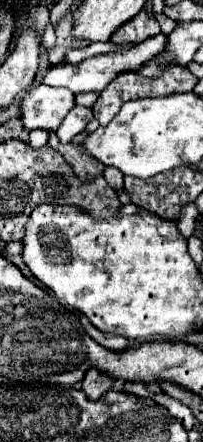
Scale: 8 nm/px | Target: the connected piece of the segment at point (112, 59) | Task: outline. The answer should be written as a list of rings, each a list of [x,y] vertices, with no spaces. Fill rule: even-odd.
[[[159,33],[157,37],[151,37],[143,43],[139,43],[137,47],[129,49],[129,51],[117,51],[117,53],[109,53],[109,55],[97,55],[97,57],[89,57],[89,59],[83,59],[81,63],[65,63],[65,65],[55,65],[55,67],[49,67],[49,71],[45,73],[43,77],[43,83],[49,85],[49,87],[65,87],[73,93],[85,93],[85,91],[103,91],[113,79],[115,75],[119,75],[121,71],[129,69],[129,67],[135,67],[139,69],[143,63],[147,63],[153,55],[157,55],[161,51],[161,47],[165,47],[165,35]]]

